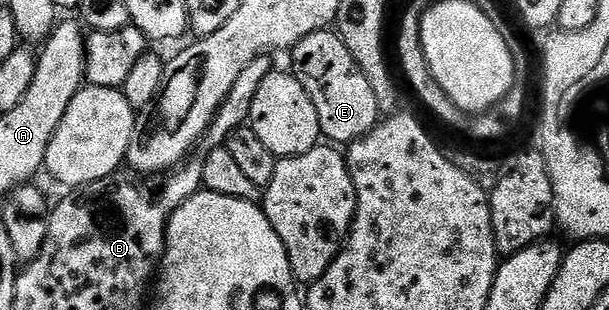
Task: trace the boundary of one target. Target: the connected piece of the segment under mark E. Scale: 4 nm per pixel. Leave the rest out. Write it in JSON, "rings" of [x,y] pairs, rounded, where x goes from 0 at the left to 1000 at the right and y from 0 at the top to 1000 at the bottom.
{"rings":[[[535,90],[514,100],[514,113],[501,113],[501,126],[489,132],[483,158],[476,161],[475,184],[476,232],[488,268],[501,281],[501,306],[514,319],[514,345],[521,345],[524,426],[539,458],[568,474],[612,423],[612,410],[622,400],[626,368],[619,306],[612,306],[606,255],[599,255],[580,177],[573,177],[573,152],[567,152],[555,103]]]}

